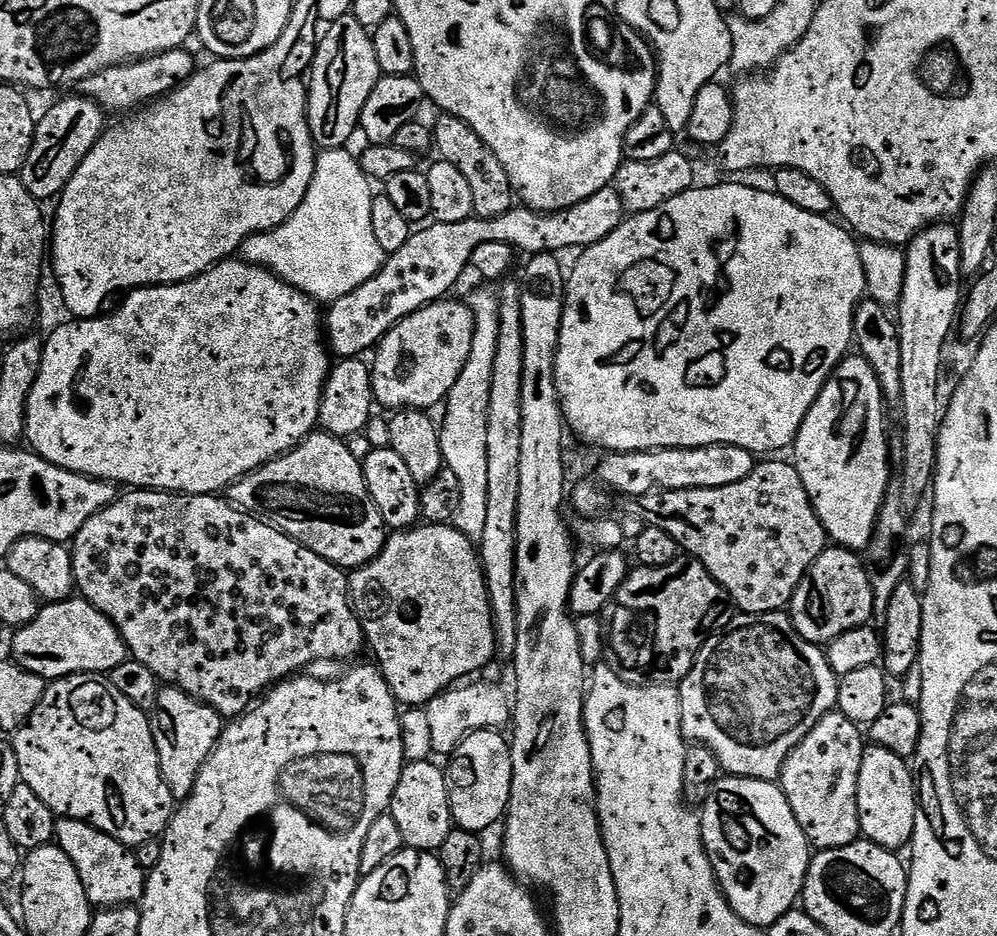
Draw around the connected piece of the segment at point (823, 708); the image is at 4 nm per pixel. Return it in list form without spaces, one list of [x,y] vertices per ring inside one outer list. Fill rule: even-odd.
[[[787,611],[761,616],[736,614],[730,626],[715,632],[702,646],[690,674],[678,685],[682,734],[685,741],[711,750],[718,758],[721,773],[776,782],[788,755],[827,712],[836,708],[839,685],[825,649],[798,634]]]

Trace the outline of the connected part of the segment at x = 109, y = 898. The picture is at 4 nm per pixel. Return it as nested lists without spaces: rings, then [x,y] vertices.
[[[63,818],[57,819],[54,843],[63,850],[66,858],[70,858],[70,862],[74,862],[93,909],[122,908],[143,900],[146,868],[140,865],[139,858],[132,853],[135,851],[129,845],[110,838],[110,834],[86,822]]]

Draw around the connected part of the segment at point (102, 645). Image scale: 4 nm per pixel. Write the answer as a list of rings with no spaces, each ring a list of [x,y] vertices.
[[[83,598],[45,603],[38,618],[24,628],[15,629],[13,636],[16,637],[12,640],[11,659],[49,682],[63,680],[66,676],[111,674],[130,656],[114,622]]]

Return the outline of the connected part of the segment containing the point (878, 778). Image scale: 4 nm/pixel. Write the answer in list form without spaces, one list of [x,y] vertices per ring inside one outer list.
[[[869,747],[858,774],[858,814],[863,839],[893,850],[907,849],[916,821],[916,781],[909,761],[885,748]]]

